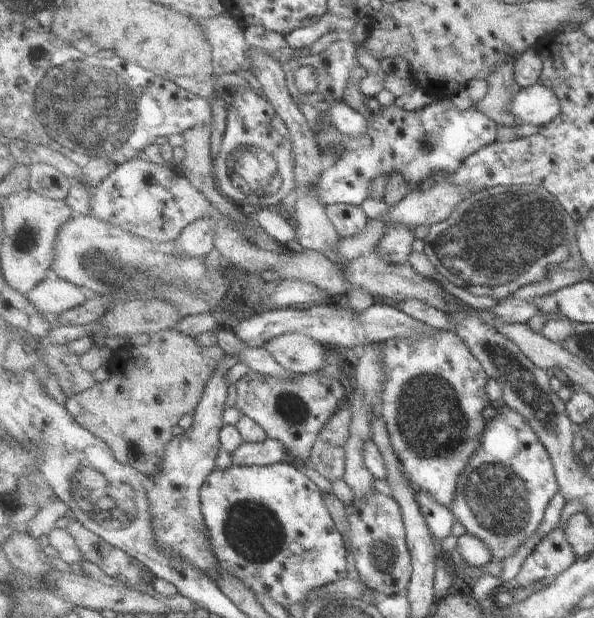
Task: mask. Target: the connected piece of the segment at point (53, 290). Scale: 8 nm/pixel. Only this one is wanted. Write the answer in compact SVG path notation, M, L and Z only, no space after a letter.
M48 276L46 280L25 295L40 312L52 312L59 315L84 304L89 294L69 280Z

